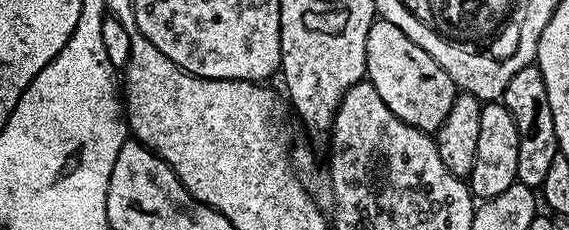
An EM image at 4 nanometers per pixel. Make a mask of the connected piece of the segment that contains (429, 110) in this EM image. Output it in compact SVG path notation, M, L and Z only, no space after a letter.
M375 19L370 26L370 34L366 38L367 79L382 94L382 102L390 106L402 122L414 126L429 134L446 122L446 114L450 114L450 106L454 106L454 98L458 94L456 83L422 50L422 46L414 46L398 26L382 19Z

